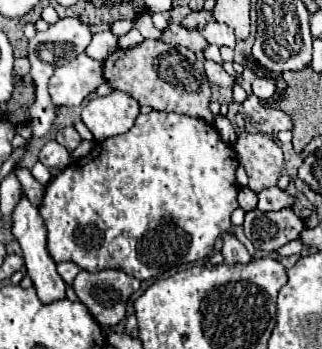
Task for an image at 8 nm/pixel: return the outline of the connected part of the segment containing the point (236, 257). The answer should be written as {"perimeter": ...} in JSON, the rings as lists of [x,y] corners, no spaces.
{"perimeter":[[[227,233],[223,237],[223,247],[221,247],[221,253],[225,257],[225,263],[249,263],[251,261],[251,255],[247,253],[245,245],[233,235],[233,233]]]}

